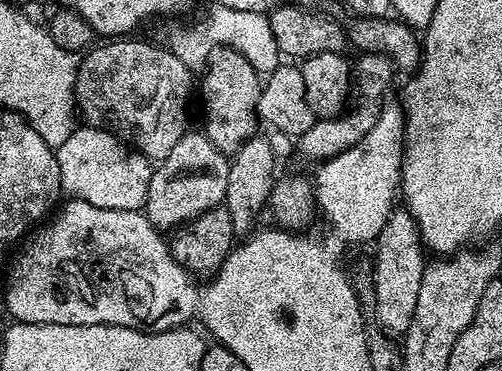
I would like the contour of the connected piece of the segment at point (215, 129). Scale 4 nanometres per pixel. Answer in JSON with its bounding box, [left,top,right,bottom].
[198,47,262,155]

